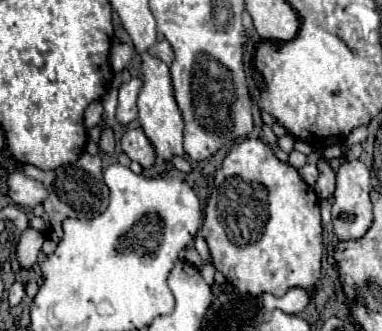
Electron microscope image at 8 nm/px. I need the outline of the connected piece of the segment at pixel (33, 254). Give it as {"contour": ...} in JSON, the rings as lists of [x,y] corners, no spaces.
{"contour":[[[31,227],[21,233],[19,245],[17,245],[17,259],[19,259],[21,267],[31,267],[37,261],[43,241],[45,241],[45,237]]]}

